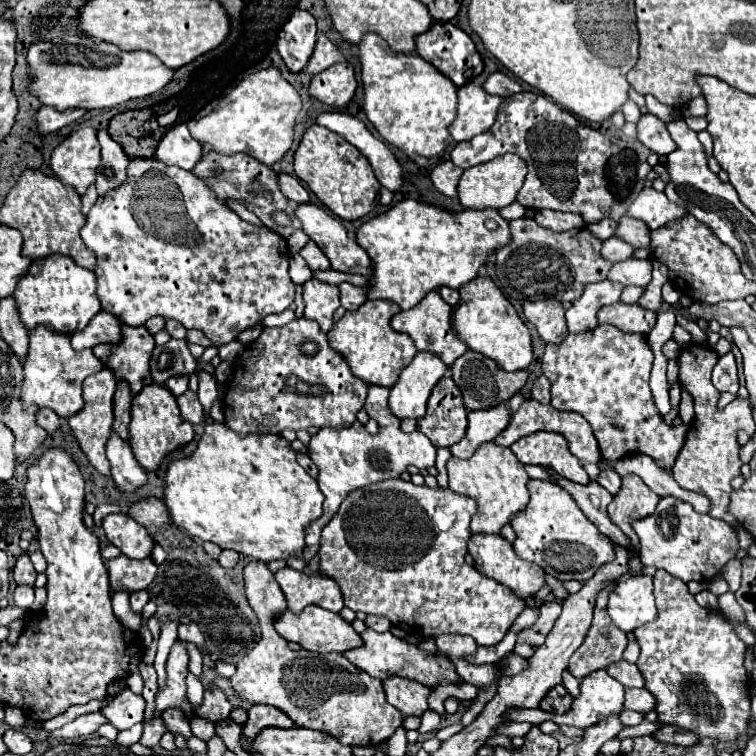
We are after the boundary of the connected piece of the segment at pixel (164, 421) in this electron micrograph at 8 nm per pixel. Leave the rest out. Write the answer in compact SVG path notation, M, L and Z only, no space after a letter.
M150 384L140 394L132 398L132 422L130 422L130 448L136 462L146 468L146 472L156 472L162 458L194 440L196 432L190 422L184 422L178 412L176 398L168 388Z

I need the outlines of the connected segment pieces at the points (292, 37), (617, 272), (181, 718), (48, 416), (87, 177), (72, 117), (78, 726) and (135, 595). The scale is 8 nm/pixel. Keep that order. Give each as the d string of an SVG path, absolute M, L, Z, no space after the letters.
M296 10L284 24L278 38L278 52L286 62L288 70L298 74L306 68L316 44L316 20L310 12Z
M638 258L618 262L608 272L608 280L620 282L624 286L648 286L648 282L652 280L652 262Z
M168 708L164 710L164 724L170 732L178 732L182 734L184 738L190 738L192 736L192 730L190 730L190 720L188 716L184 714L182 708Z
M40 408L38 414L36 414L36 424L40 428L44 428L48 434L54 434L60 428L60 418L58 418L58 414L54 410Z
M80 128L68 136L52 154L50 168L62 184L72 186L80 196L94 184L100 166L100 144L94 128Z
M42 106L36 114L36 122L38 122L38 130L42 134L48 132L56 132L66 124L72 124L76 120L80 120L88 110L84 108L66 108L66 110L56 110L52 106Z
M100 712L84 714L80 718L76 718L74 722L62 726L60 730L54 730L52 738L56 738L56 740L68 740L68 738L78 738L78 736L88 736L88 734L94 734L106 722L108 720Z
M138 590L138 592L132 592L132 596L130 596L130 604L136 612L142 612L142 608L146 606L148 600L150 600L148 590Z

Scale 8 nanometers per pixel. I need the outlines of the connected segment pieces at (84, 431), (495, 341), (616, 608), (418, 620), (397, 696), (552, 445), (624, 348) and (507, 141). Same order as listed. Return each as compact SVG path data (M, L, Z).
M100 370L98 374L94 376L88 376L82 384L82 396L84 396L84 408L76 414L76 416L70 416L68 424L70 424L70 430L74 432L82 452L86 454L88 462L104 476L110 476L110 464L106 460L106 442L110 438L110 432L112 432L112 422L114 422L114 416L112 416L112 398L114 398L114 390L116 390L116 380L112 378L112 374L108 374L108 370Z
M474 278L460 288L460 302L454 308L456 338L468 344L470 350L492 358L502 370L526 370L532 362L532 344L526 324L520 320L514 306L490 278Z
M624 578L618 582L608 602L608 614L624 632L634 632L638 626L652 622L658 612L652 594L652 578Z
M392 478L352 490L338 512L324 526L320 536L320 574L336 580L344 604L354 612L388 618L394 626L418 638L440 634L468 634L480 646L494 646L512 628L514 620L526 608L506 586L484 578L466 560L466 542L470 538L470 518L476 502L452 494L448 488L414 486L402 478Z
M388 678L384 680L386 700L400 710L404 716L422 716L428 710L430 690L418 682L406 678Z
M548 432L530 434L514 442L510 448L522 464L536 464L542 468L552 468L558 476L576 484L590 482L580 460L572 456L572 452L568 450L568 444L558 434L548 434Z
M598 324L596 330L568 334L560 344L546 344L542 374L550 380L552 406L582 414L598 440L604 460L646 454L662 468L670 470L684 446L686 424L670 426L658 414L650 392L650 370L654 352L644 334L626 334L610 324Z
M520 92L506 98L492 132L488 130L468 142L456 144L450 152L450 160L460 168L472 168L506 152L518 154L528 166L528 176L516 198L522 206L574 212L584 218L584 224L600 222L610 216L614 196L606 186L604 168L612 156L612 142L598 130L580 124L568 110L560 108L544 94Z

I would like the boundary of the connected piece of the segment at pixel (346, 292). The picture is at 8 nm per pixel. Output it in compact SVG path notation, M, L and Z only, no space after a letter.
M342 282L342 308L356 310L366 300L366 290L352 286L350 282Z

